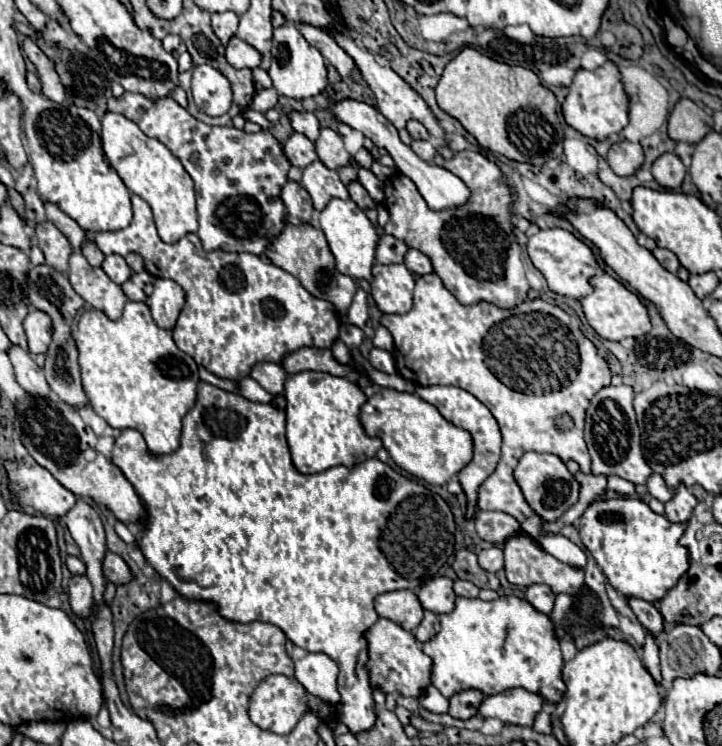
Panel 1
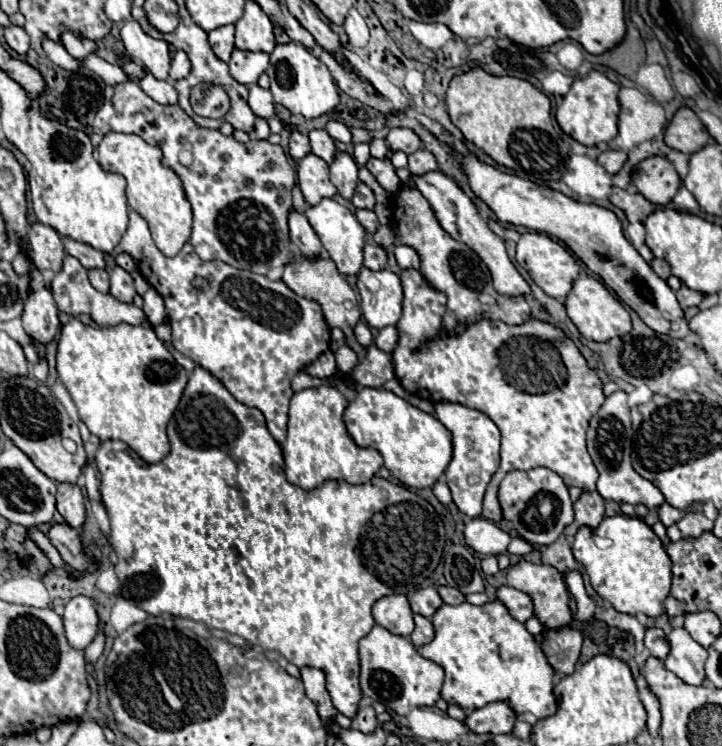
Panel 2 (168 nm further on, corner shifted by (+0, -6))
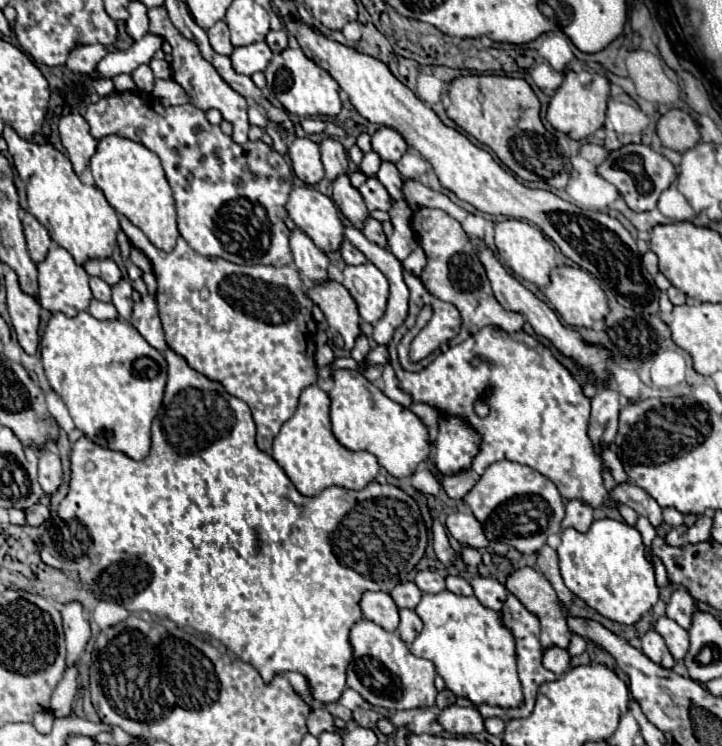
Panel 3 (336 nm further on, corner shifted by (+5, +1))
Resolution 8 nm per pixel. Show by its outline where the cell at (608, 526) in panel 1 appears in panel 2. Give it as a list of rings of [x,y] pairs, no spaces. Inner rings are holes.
[[[617,514],[603,518],[595,530],[581,526],[575,534],[573,556],[585,566],[597,594],[609,600],[615,610],[625,614],[643,612],[647,616],[659,616],[663,612],[663,600],[671,590],[673,562],[663,542],[645,520]]]

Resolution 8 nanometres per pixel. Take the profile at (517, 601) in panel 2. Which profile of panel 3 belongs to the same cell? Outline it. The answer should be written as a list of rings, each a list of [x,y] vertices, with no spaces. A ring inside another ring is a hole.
[[[472,577],[468,583],[470,583],[472,591],[474,591],[474,597],[486,609],[492,609],[492,611],[502,609],[502,601],[506,599],[506,593],[508,593],[504,585],[500,585],[494,579],[486,579],[486,577]]]

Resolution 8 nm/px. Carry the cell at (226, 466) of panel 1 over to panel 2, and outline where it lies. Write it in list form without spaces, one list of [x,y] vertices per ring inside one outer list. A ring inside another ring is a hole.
[[[197,366],[189,376],[189,384],[183,392],[177,412],[173,414],[167,426],[171,452],[157,464],[149,464],[141,460],[125,442],[121,440],[107,440],[101,444],[97,452],[97,466],[101,470],[101,498],[107,508],[107,516],[111,520],[111,538],[109,546],[117,552],[119,562],[115,564],[115,572],[121,580],[119,594],[131,602],[135,602],[145,612],[159,616],[159,614],[173,614],[183,616],[195,622],[203,622],[209,628],[223,630],[227,634],[237,634],[245,638],[251,646],[261,646],[267,650],[281,652],[289,662],[297,668],[315,666],[321,668],[327,676],[327,690],[335,708],[345,714],[347,718],[355,718],[361,688],[359,688],[359,658],[357,658],[357,642],[371,632],[375,620],[371,616],[371,606],[389,594],[405,594],[411,596],[419,590],[419,586],[433,574],[439,566],[445,548],[445,526],[435,512],[435,508],[421,496],[409,492],[405,486],[393,484],[385,478],[373,476],[365,484],[349,484],[345,480],[327,480],[313,490],[303,490],[285,478],[285,464],[283,452],[279,442],[269,434],[263,414],[257,408],[249,408],[237,402],[223,384],[207,370]]]

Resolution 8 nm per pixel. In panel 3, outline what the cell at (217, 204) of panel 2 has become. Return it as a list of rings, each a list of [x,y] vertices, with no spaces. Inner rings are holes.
[[[132,91],[112,93],[102,97],[98,103],[88,105],[84,119],[88,121],[94,139],[100,141],[106,135],[126,137],[160,157],[176,199],[178,231],[196,253],[206,257],[222,257],[238,265],[284,267],[292,261],[288,245],[290,229],[284,225],[284,205],[292,189],[292,171],[286,159],[264,141],[248,141],[246,145],[238,145],[232,141],[232,137],[224,135],[218,125],[210,125],[204,117],[204,111],[192,103],[164,107],[160,101],[154,101],[152,95]]]

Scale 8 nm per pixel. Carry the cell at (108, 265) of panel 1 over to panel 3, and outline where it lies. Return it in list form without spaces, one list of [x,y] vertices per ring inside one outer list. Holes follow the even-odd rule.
[[[122,279],[118,285],[112,287],[112,303],[120,315],[120,319],[130,321],[132,315],[132,287],[128,279]]]

